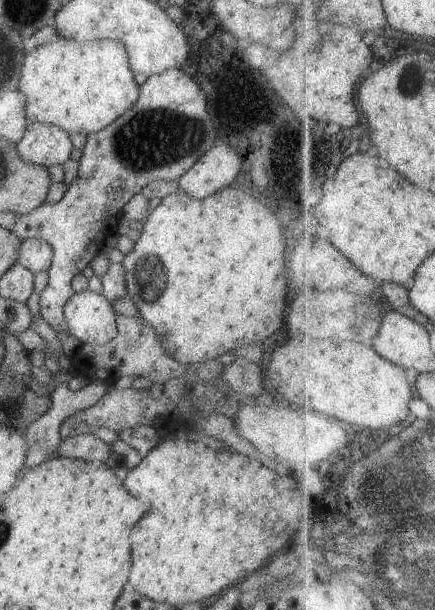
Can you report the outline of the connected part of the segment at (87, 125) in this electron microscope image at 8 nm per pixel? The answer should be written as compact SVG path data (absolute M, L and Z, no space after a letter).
M58 38L52 44L40 46L36 52L26 54L20 90L26 96L26 118L30 122L41 122L56 125L69 133L80 133L88 136L112 124L122 116L130 106L136 104L140 92L134 80L134 73L128 64L126 46L119 40L100 39L94 41L74 42Z

